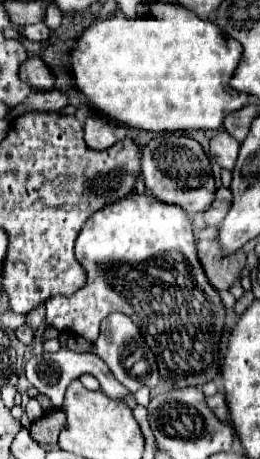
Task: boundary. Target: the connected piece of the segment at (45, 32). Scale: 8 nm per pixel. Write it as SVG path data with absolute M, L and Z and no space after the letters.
M38 22L38 24L28 24L28 26L16 26L16 30L28 38L28 40L36 40L36 42L42 42L50 36L50 30L44 22Z

